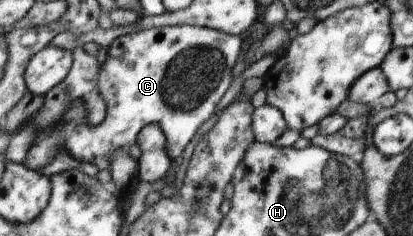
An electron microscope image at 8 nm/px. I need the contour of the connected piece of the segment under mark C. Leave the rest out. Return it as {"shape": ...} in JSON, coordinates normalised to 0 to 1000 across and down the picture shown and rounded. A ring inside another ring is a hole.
{"shape":[[[433,106],[390,110],[370,123],[337,127],[276,165],[262,195],[259,258],[242,292],[237,369],[245,403],[259,436],[259,487],[254,513],[240,530],[215,530],[211,504],[213,470],[201,419],[186,419],[167,470],[153,487],[148,521],[133,521],[128,538],[109,538],[99,564],[85,572],[80,623],[70,623],[61,708],[80,725],[102,725],[128,691],[128,674],[148,648],[162,640],[172,665],[186,682],[203,682],[230,699],[240,720],[269,716],[269,674],[274,657],[300,623],[308,648],[337,682],[346,657],[339,619],[339,555],[349,538],[380,525],[400,564],[407,589],[407,648],[416,674],[433,674],[453,614],[472,589],[482,547],[516,496],[525,470],[530,428],[550,394],[550,377],[564,352],[564,292],[579,258],[588,216],[588,157],[559,148],[542,131],[530,131],[508,114]]]}

